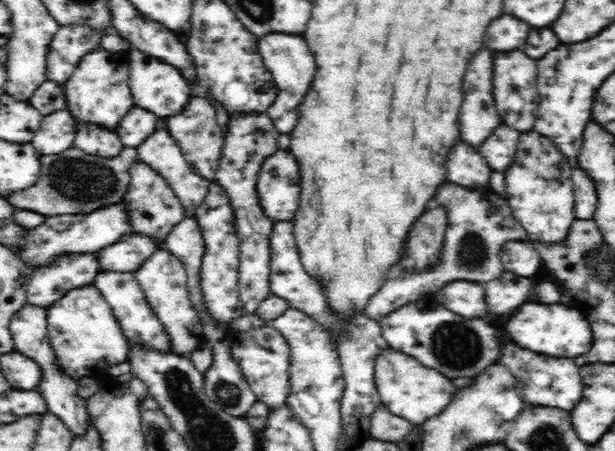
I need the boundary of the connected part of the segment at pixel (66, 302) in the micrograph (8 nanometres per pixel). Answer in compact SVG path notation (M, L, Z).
M94 284L69 290L46 309L46 319L47 338L55 351L57 363L71 378L100 377L107 368L128 361L131 342L121 331L108 301Z

